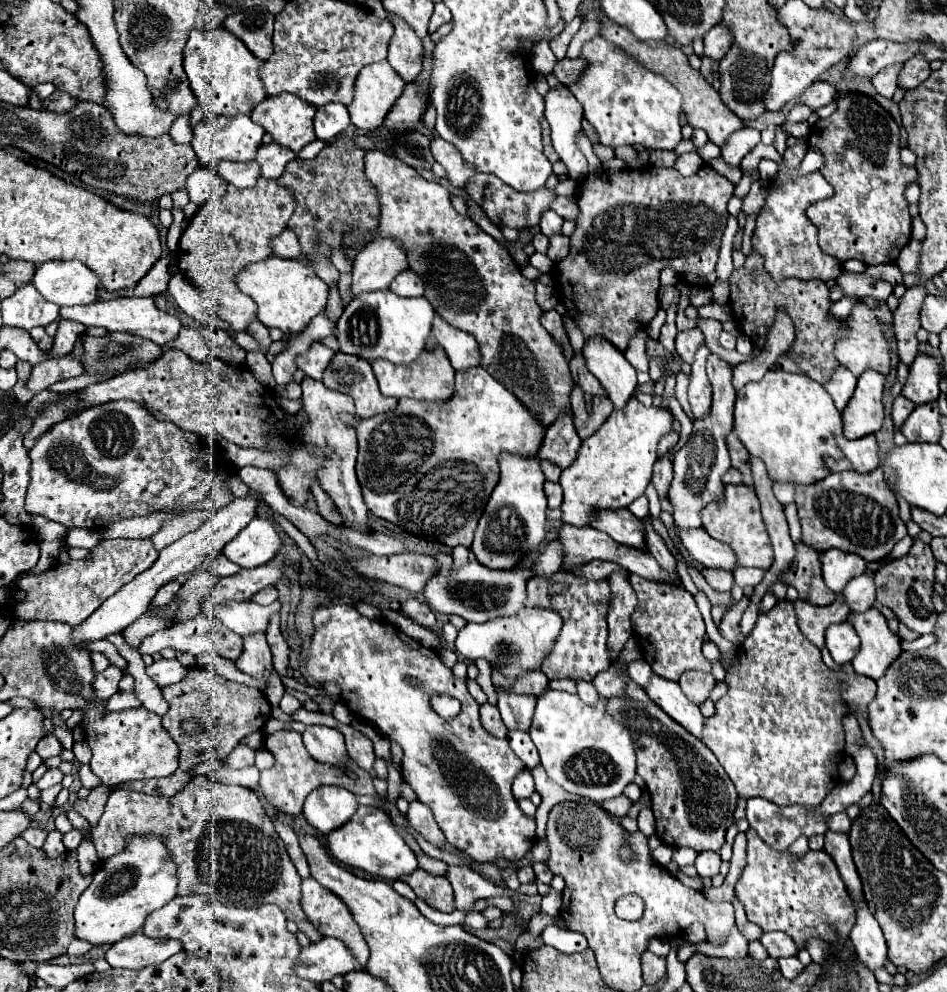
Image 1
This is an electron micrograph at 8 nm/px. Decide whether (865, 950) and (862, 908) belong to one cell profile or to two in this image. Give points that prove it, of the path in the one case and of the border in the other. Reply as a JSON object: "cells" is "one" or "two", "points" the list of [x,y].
{"cells":"one","points":[[864,930]]}

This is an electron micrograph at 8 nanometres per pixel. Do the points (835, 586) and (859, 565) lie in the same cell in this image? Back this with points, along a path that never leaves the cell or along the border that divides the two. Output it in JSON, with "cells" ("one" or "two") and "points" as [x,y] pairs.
{"cells":"one","points":[[842,569]]}

